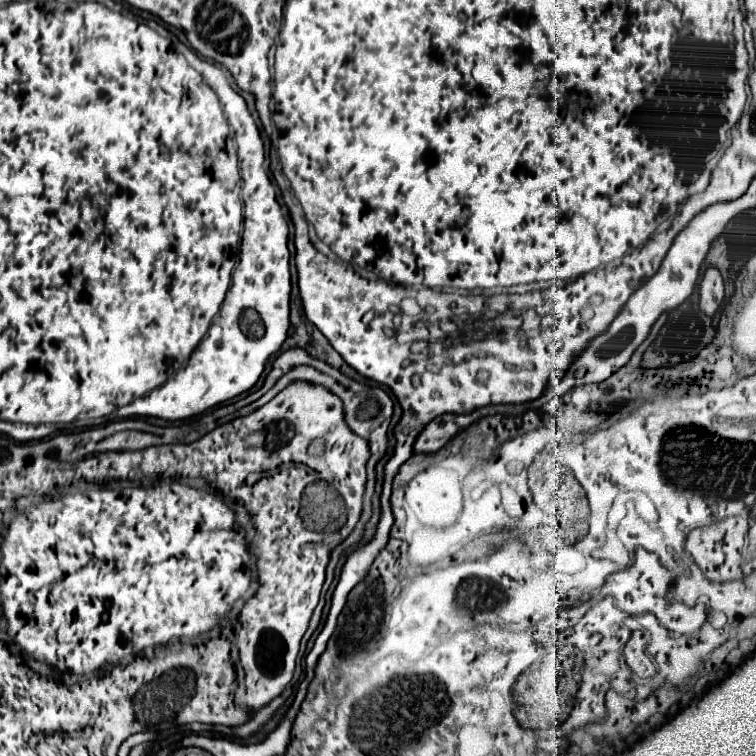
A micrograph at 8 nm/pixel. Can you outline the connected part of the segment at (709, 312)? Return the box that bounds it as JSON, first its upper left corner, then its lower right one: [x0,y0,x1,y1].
[699,268,723,316]

